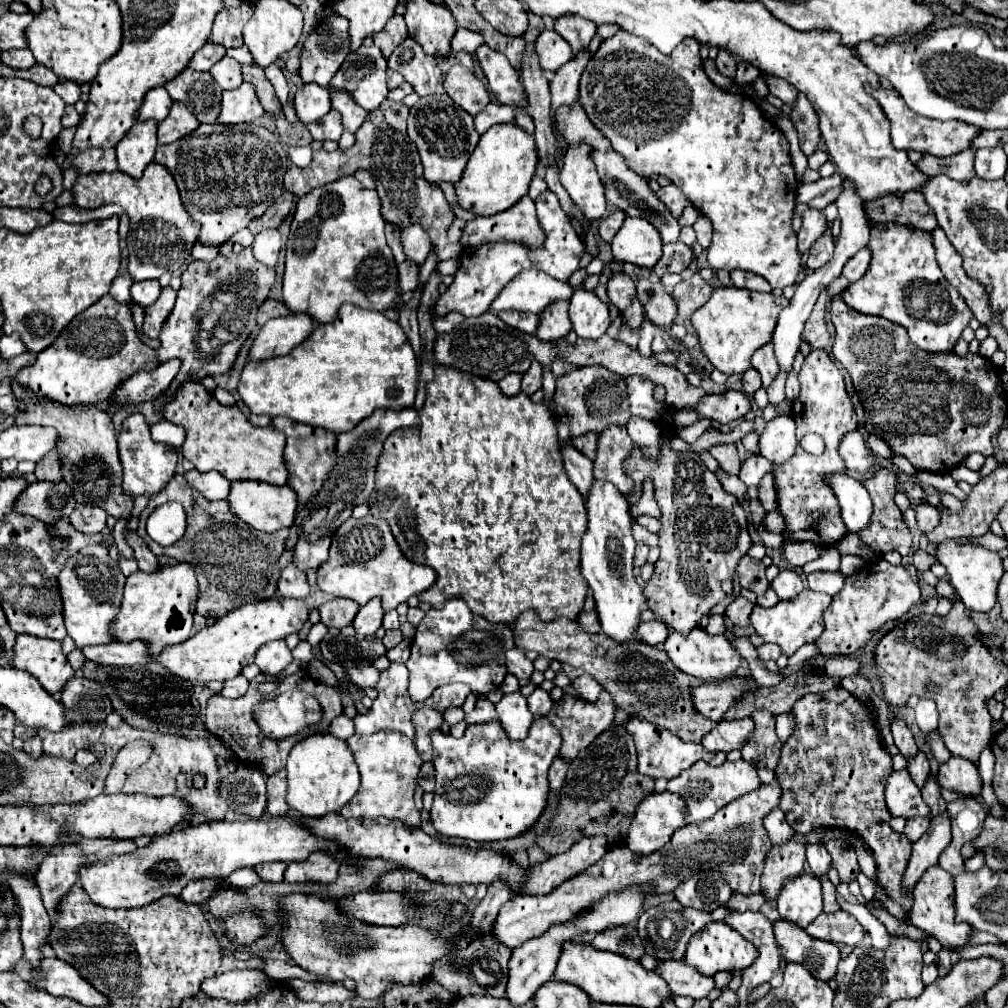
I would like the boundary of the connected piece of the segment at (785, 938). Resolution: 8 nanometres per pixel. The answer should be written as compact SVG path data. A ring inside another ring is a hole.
M784 920L774 922L774 934L780 954L786 962L802 964L814 978L824 982L836 976L842 954L834 942L816 940Z

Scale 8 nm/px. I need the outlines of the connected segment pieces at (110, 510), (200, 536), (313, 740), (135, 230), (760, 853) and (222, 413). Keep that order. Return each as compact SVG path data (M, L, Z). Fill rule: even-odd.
M12 382L12 392L16 398L36 398L44 400L44 406L32 406L28 414L16 416L16 424L40 424L58 430L58 450L62 456L64 480L72 486L78 502L92 502L106 510L106 514L120 518L130 518L134 498L122 488L122 464L118 458L118 440L114 424L102 406L90 406L86 410L64 410L60 402L44 398L42 394L32 394L20 384Z
M174 474L174 478L168 482L160 494L152 496L144 512L140 514L140 524L138 524L138 536L144 538L144 542L150 546L154 554L166 554L176 560L188 560L190 566L196 572L198 578L198 602L196 602L196 612L204 618L222 618L228 610L238 608L242 604L254 602L254 600L264 600L272 598L276 594L276 584L280 578L280 566L278 558L284 550L284 544L288 540L288 528L282 528L278 532L258 532L246 522L242 522L230 508L230 504L224 502L208 502L206 498L200 498L196 490L192 490L182 474ZM176 500L184 506L186 516L188 516L188 526L176 544L164 548L156 544L148 534L146 534L146 520L150 516L150 510L156 506Z
M310 734L296 742L290 750L288 762L288 806L298 810L302 816L318 818L328 812L338 812L348 804L360 788L360 770L348 744L334 734Z
M152 162L140 180L130 178L128 174L116 170L114 174L96 172L96 174L80 174L74 188L74 200L80 208L98 208L102 204L116 202L130 216L130 230L126 236L128 248L128 272L130 276L140 280L160 278L164 272L174 272L184 264L192 262L192 246L198 240L200 224L192 220L192 216L184 210L180 192L176 182L172 180L170 170L166 166Z
M772 780L770 784L760 784L758 790L732 800L712 818L698 824L682 826L674 832L672 840L664 848L660 848L656 854L648 854L648 858L636 858L636 854L632 854L626 846L616 846L608 850L596 864L576 874L546 896L512 896L500 908L492 924L492 938L496 938L506 948L518 948L526 940L544 934L552 924L566 922L580 910L588 908L594 900L624 886L640 884L648 890L650 884L650 890L654 890L656 894L672 892L678 882L688 878L688 874L694 874L696 862L702 868L714 868L714 864L718 864L720 874L724 874L734 892L756 894L760 892L760 876L764 870L766 852L772 848L772 842L762 826L762 818L772 808L776 808L778 802L780 784L778 780Z
M184 382L174 398L164 406L164 418L184 426L186 440L182 444L182 454L194 464L198 472L218 470L230 482L256 480L274 486L284 486L288 472L282 462L284 434L276 428L258 428L248 422L244 412L234 406L222 406L214 394L206 392L200 382Z

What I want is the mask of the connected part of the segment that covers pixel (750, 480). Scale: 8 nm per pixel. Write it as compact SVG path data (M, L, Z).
M750 456L746 462L742 462L742 468L740 468L740 474L738 478L746 484L746 486L758 486L762 476L766 472L772 470L772 464L762 458L762 456Z

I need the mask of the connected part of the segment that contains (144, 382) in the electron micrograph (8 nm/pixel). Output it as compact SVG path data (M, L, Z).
M172 358L154 370L136 372L132 378L128 378L128 382L124 382L124 386L120 386L120 390L116 390L116 394L114 394L116 402L140 404L146 400L154 400L176 378L180 364L182 364L180 358Z

